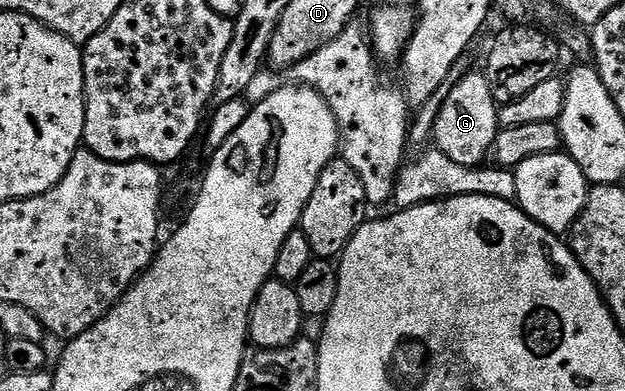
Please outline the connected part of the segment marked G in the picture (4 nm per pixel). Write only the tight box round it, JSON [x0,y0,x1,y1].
[432,74,499,167]

